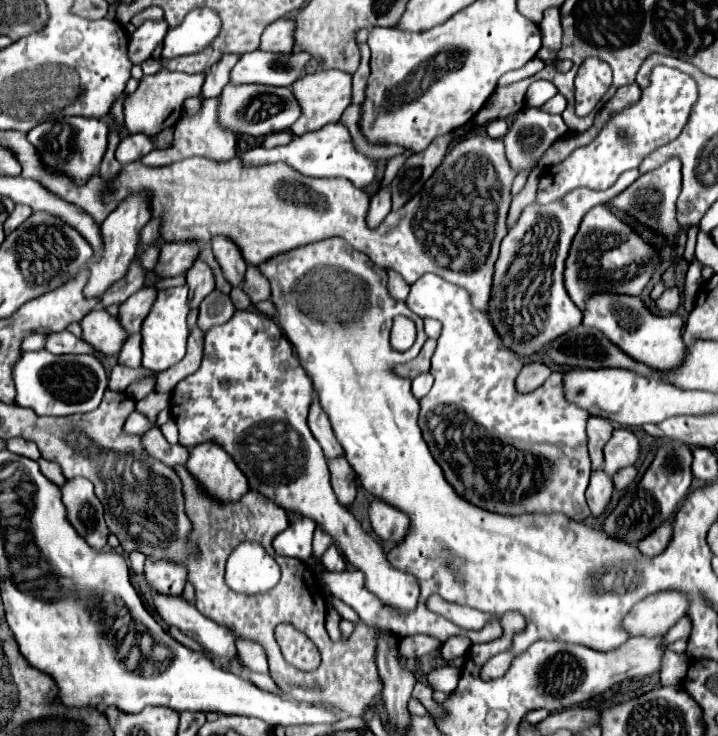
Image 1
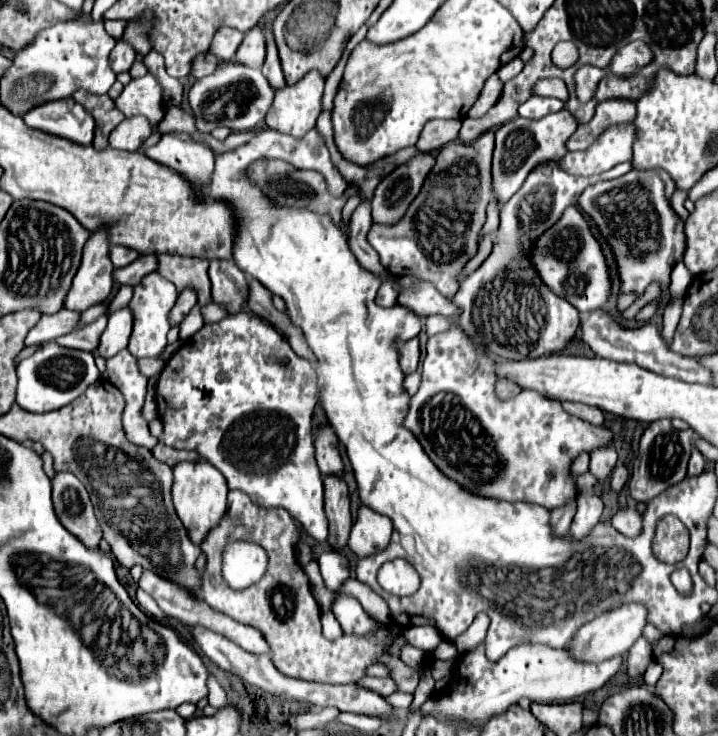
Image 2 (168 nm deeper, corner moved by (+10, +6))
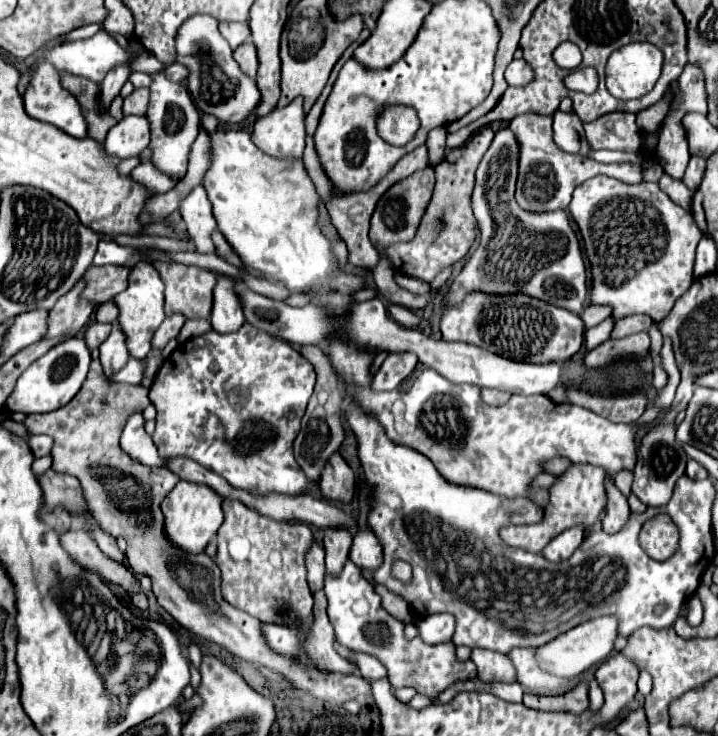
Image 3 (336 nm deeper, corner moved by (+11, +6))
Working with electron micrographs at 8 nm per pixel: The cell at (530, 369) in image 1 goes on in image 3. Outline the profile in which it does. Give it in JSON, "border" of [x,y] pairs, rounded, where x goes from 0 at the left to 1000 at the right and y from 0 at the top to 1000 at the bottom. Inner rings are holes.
{"border":[[[673,529],[673,531],[670,531],[670,539],[673,539],[673,545],[681,548],[681,550],[698,550],[698,548],[703,548],[712,537],[703,534],[703,531],[695,531],[695,529]]]}

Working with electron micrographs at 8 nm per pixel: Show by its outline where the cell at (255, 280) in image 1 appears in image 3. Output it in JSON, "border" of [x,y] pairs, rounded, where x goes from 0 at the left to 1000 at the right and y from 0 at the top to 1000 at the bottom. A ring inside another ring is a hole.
{"border":[[[422,469],[419,471],[419,482],[439,499],[442,507],[442,523],[439,523],[439,534],[428,550],[428,558],[422,564],[422,575],[419,575],[419,586],[408,602],[408,613],[411,613],[411,624],[419,632],[419,637],[425,637],[425,645],[433,654],[444,654],[447,648],[447,637],[453,632],[453,626],[458,624],[458,618],[464,613],[472,610],[475,599],[478,599],[478,577],[475,577],[475,556],[478,556],[478,531],[475,523],[469,518],[469,510],[461,499],[458,485],[453,485],[453,480],[439,471],[439,469]]]}

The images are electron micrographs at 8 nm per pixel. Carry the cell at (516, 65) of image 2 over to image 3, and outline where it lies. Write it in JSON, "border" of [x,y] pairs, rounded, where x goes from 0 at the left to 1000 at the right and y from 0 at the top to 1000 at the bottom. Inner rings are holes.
{"border":[[[717,80],[703,96],[703,107],[709,115],[734,115],[742,107],[742,94],[728,80]]]}

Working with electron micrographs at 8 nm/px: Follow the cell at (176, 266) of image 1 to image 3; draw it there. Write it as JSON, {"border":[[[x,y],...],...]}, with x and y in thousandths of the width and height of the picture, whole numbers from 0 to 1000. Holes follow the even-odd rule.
{"border":[[[127,360],[116,376],[121,382],[116,401],[127,406],[130,412],[141,414],[157,406],[163,398],[169,398],[180,387],[180,371],[182,371],[182,363],[166,363],[166,360],[132,363]]]}

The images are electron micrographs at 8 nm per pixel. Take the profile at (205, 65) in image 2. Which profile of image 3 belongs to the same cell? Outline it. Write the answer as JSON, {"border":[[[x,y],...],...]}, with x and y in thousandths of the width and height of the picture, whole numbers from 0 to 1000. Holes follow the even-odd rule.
{"border":[[[241,86],[241,88],[235,88],[235,91],[230,94],[230,102],[233,102],[238,110],[252,113],[252,110],[258,110],[258,107],[263,105],[263,94],[260,94],[258,88],[252,88],[252,86]]]}

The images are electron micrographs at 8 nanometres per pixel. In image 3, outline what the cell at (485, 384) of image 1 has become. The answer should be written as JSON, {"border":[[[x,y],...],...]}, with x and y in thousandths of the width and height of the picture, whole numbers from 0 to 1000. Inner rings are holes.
{"border":[[[589,501],[589,507],[578,515],[575,526],[567,534],[536,531],[522,534],[503,529],[497,531],[497,548],[508,556],[519,556],[525,569],[536,580],[536,588],[545,599],[567,605],[589,615],[603,626],[609,640],[634,659],[656,659],[687,673],[701,675],[734,675],[753,692],[765,683],[762,664],[745,662],[742,651],[756,643],[756,632],[770,621],[788,621],[799,630],[820,629],[837,632],[848,645],[862,643],[865,637],[882,637],[887,626],[884,607],[884,583],[879,577],[857,577],[820,556],[776,550],[762,537],[714,537],[703,550],[687,553],[670,545],[670,529],[659,523],[631,523],[620,512],[614,512],[606,501]]]}

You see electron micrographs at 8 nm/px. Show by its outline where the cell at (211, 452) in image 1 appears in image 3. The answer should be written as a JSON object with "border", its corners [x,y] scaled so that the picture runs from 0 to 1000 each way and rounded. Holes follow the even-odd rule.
{"border":[[[249,654],[241,667],[227,681],[227,700],[230,700],[230,719],[235,732],[263,749],[263,751],[283,751],[288,738],[302,727],[308,711],[311,711],[311,694],[308,694],[308,675],[291,662],[280,656],[266,654]]]}

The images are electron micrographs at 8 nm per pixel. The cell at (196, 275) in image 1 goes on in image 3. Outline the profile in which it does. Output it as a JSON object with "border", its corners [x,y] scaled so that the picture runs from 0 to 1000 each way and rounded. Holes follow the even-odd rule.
{"border":[[[241,425],[241,428],[233,428],[230,436],[221,442],[221,447],[216,450],[216,458],[213,458],[213,471],[230,471],[233,463],[244,455],[249,455],[255,439],[260,436],[258,428],[252,425]]]}

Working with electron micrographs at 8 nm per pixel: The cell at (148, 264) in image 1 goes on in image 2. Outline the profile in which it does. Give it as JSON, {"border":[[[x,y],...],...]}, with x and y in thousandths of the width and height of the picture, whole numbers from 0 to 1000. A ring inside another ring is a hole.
{"border":[[[156,333],[153,338],[153,355],[159,363],[175,363],[181,360],[187,352],[192,352],[195,346],[187,338],[175,338],[175,336],[162,336]]]}

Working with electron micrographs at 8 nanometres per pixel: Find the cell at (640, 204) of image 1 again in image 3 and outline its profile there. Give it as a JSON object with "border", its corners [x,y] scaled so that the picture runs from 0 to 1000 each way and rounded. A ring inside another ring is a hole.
{"border":[[[831,238],[801,257],[792,289],[809,311],[823,355],[823,409],[851,414],[859,433],[884,425],[898,425],[909,436],[926,433],[937,412],[965,385],[968,338],[976,314],[962,287],[940,279],[915,249],[876,251]]]}

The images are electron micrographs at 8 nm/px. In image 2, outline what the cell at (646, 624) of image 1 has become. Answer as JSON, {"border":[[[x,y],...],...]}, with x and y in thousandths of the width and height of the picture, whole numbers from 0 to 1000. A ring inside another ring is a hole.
{"border":[[[872,819],[861,827],[852,827],[852,830],[844,830],[838,833],[836,838],[830,838],[827,844],[811,849],[802,863],[797,865],[797,871],[788,876],[788,882],[794,885],[794,890],[805,898],[819,898],[819,901],[838,901],[850,893],[858,893],[858,890],[872,890],[877,876],[883,876],[883,871],[894,863],[894,855],[900,849],[900,838],[903,838],[903,830],[897,827],[897,822],[889,822],[889,819]]]}

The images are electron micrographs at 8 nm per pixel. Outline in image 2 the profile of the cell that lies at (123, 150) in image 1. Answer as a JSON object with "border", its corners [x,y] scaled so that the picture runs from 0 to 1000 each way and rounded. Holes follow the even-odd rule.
{"border":[[[178,159],[153,181],[153,200],[189,205],[212,183],[212,170],[203,159]]]}

